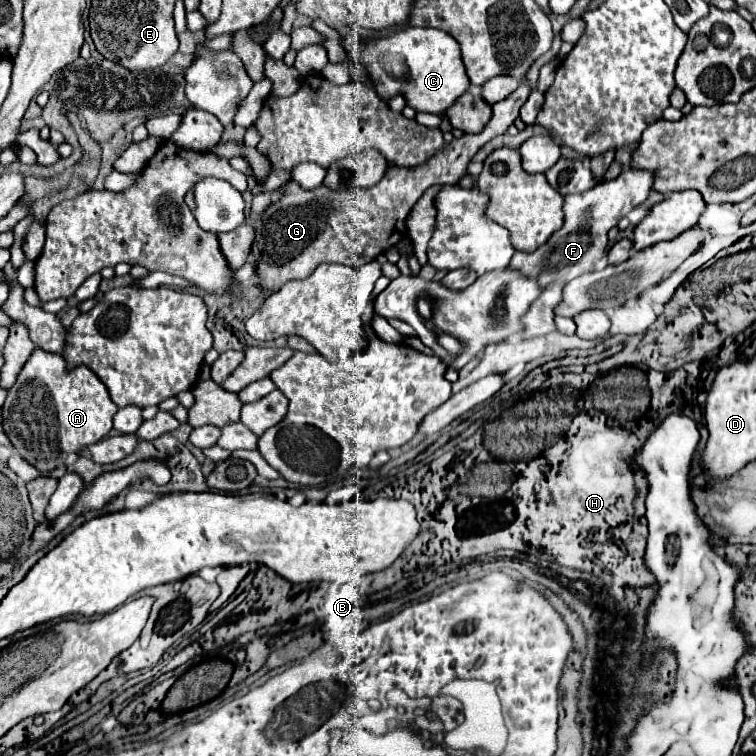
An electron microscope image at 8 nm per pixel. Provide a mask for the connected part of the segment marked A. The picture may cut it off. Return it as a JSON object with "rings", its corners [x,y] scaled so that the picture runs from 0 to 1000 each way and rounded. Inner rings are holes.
{"rings":[[[46,460],[4,532],[4,571],[33,611],[52,624],[67,624],[83,616],[89,601],[107,601],[110,593],[136,582],[149,566],[152,545],[139,508],[118,487],[102,484],[89,492],[78,468]]]}

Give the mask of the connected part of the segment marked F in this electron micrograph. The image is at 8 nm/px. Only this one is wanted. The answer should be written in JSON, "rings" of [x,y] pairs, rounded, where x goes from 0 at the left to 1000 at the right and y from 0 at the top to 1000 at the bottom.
{"rings":[[[835,225],[821,228],[811,241],[790,243],[787,249],[766,257],[747,259],[747,296],[708,333],[681,333],[673,354],[689,360],[697,368],[708,368],[716,381],[745,368],[747,373],[782,357],[782,349],[803,333],[803,307],[816,299],[816,294],[829,286],[832,278],[851,270],[864,246],[864,228]]]}

